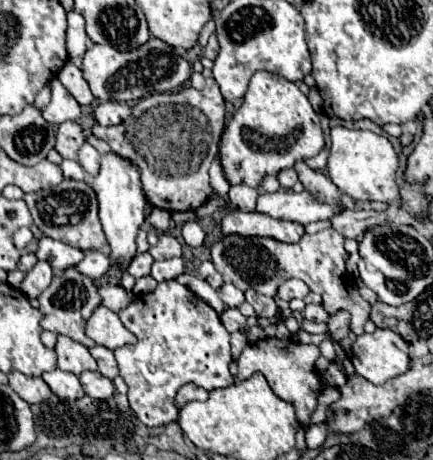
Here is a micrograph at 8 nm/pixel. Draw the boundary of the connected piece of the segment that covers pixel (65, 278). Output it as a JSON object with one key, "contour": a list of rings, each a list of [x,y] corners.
{"contour":[[[68,268],[60,274],[54,276],[52,284],[38,296],[38,302],[40,302],[40,312],[44,314],[44,320],[42,320],[42,328],[44,330],[50,330],[50,332],[56,332],[56,334],[64,334],[64,336],[70,336],[72,340],[76,342],[82,342],[84,346],[88,348],[94,348],[96,344],[84,334],[84,326],[86,326],[86,320],[92,316],[92,312],[102,304],[102,298],[98,294],[98,286],[92,278],[80,274],[78,270],[74,268]]]}

